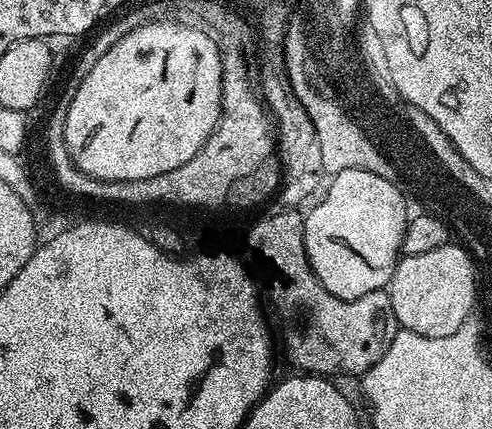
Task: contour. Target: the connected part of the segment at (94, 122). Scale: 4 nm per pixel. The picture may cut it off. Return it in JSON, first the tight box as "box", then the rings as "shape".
{"box":[64,23,222,182],"shape":[[[150,23],[147,26],[137,26],[120,44],[116,44],[105,54],[100,56],[100,61],[84,76],[84,80],[69,95],[70,107],[64,111],[66,123],[64,124],[64,140],[66,150],[70,158],[84,172],[93,178],[99,178],[105,182],[131,182],[132,180],[148,180],[152,176],[164,176],[164,172],[172,172],[172,168],[180,168],[209,140],[210,134],[218,126],[218,118],[222,114],[222,64],[221,53],[212,39],[202,31],[194,31],[192,28],[180,26],[176,23]]]}

